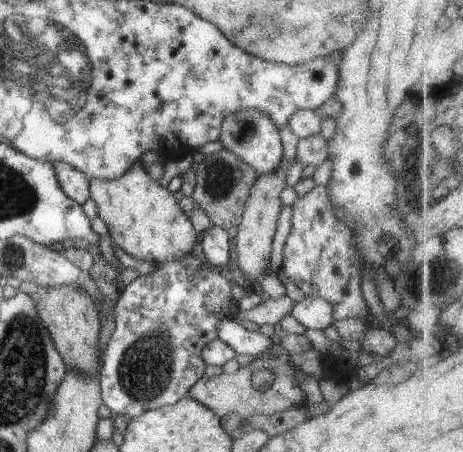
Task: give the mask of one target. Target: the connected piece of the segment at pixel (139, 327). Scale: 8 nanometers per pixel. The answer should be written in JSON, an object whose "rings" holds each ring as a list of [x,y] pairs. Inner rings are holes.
{"rings":[[[191,252],[183,259],[157,265],[157,269],[154,272],[145,276],[139,276],[120,292],[119,299],[114,304],[114,330],[110,340],[106,342],[106,348],[103,352],[102,368],[98,374],[100,377],[102,404],[109,408],[112,414],[116,416],[123,415],[127,421],[131,422],[149,410],[157,409],[164,405],[176,404],[179,400],[189,396],[189,390],[197,383],[197,380],[200,380],[205,375],[204,371],[207,365],[202,358],[203,348],[210,341],[217,338],[216,325],[221,320],[227,318],[231,305],[237,305],[237,301],[231,297],[230,290],[233,285],[231,286],[229,277],[226,274],[210,272],[207,267],[207,265],[203,264],[203,262]]]}

